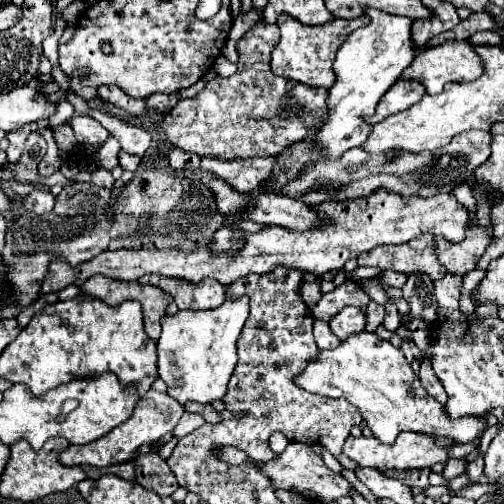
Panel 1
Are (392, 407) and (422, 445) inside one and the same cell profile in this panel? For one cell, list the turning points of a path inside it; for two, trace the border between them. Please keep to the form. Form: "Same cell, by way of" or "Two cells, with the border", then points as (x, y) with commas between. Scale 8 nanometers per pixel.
Two cells, with the border (373, 436), (378, 438), (382, 445), (392, 444), (397, 439), (397, 436), (404, 431), (432, 435), (434, 437)

